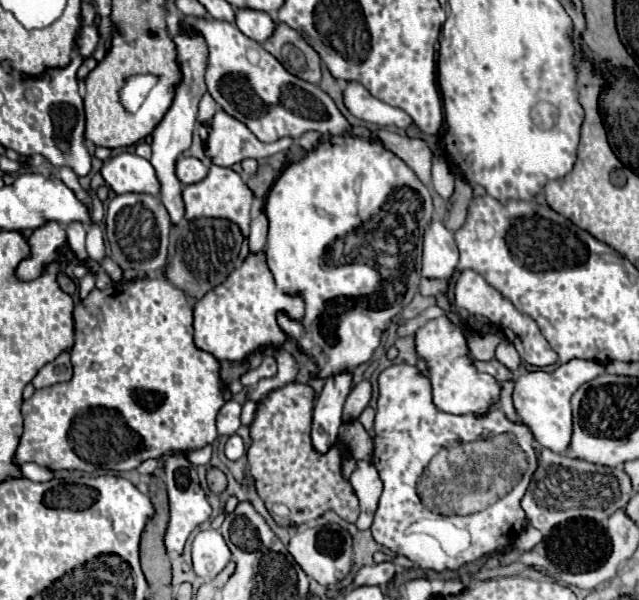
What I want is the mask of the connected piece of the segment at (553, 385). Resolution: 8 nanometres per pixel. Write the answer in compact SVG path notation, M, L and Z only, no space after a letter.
M569 361L559 367L555 367L553 373L545 373L541 369L519 375L515 379L515 391L513 391L513 403L521 417L521 421L531 429L535 441L547 449L553 449L555 453L567 453L571 445L573 435L573 415L571 415L571 395L587 381L599 377L605 373L603 365L597 365L595 361Z

